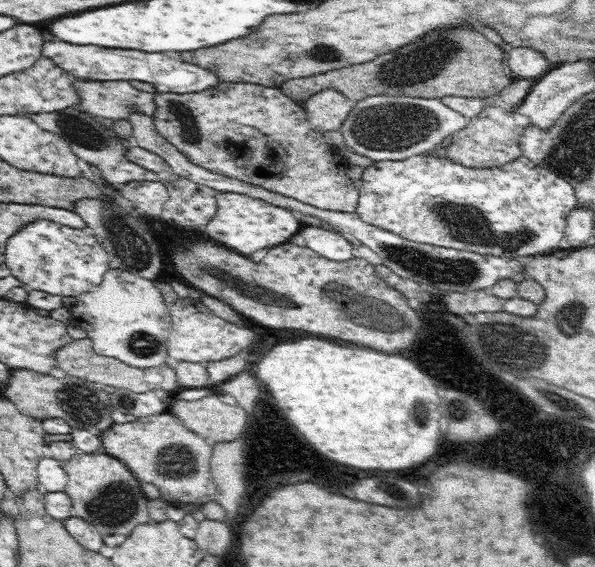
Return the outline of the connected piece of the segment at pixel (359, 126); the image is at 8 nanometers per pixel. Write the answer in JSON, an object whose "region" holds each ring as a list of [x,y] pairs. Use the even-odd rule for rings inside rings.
{"region":[[[367,96],[356,101],[339,131],[356,154],[374,161],[405,160],[429,154],[444,138],[465,128],[470,118],[445,106],[441,99],[410,96]]]}

